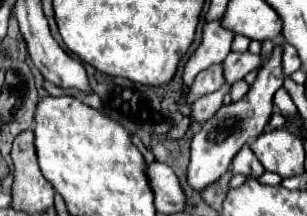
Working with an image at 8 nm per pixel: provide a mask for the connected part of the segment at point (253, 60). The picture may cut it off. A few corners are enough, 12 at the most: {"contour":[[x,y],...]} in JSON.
{"contour":[[230,52],[224,62],[224,80],[234,84],[258,68],[258,54]]}

